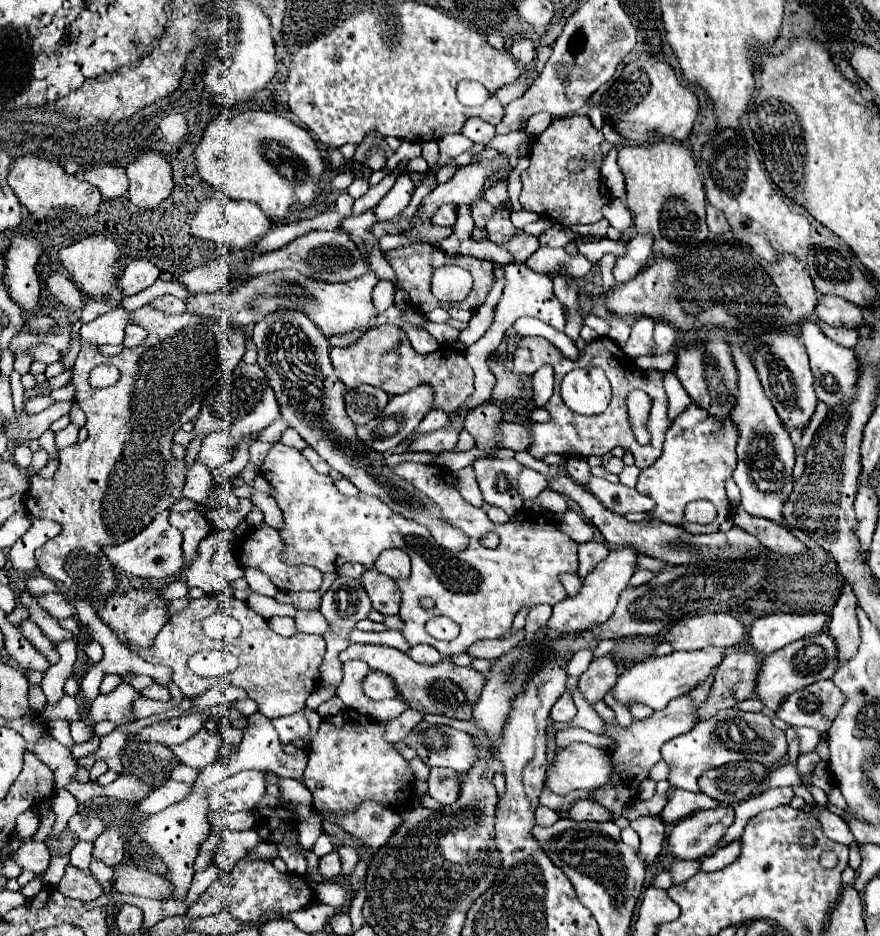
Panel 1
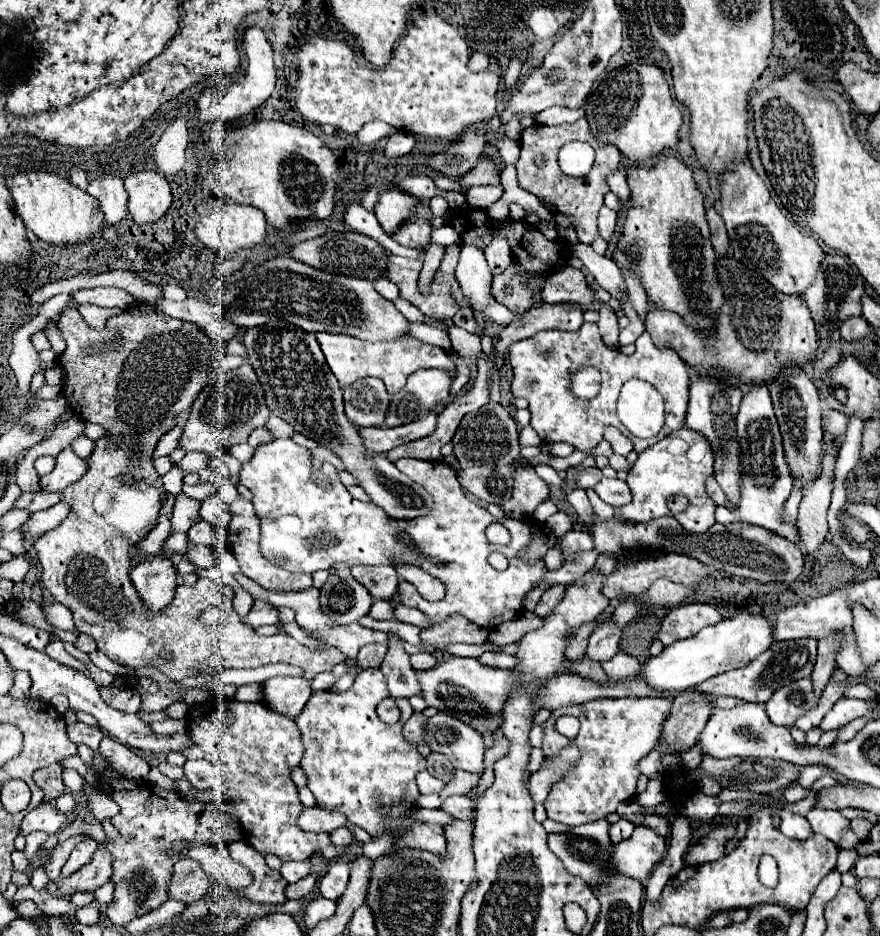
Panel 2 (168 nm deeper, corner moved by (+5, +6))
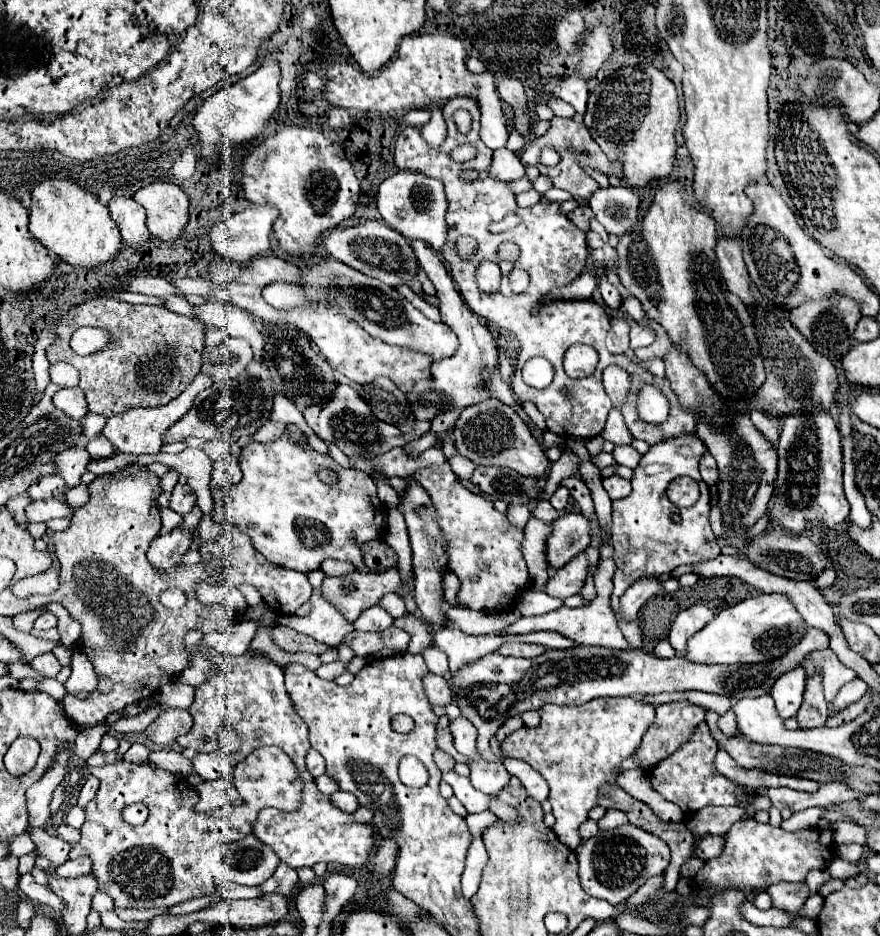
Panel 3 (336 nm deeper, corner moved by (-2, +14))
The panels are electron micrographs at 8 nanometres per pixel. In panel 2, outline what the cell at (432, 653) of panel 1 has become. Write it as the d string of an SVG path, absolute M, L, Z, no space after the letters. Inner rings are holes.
M420 652L420 654L412 654L410 656L410 662L412 662L412 668L416 672L424 672L424 670L430 670L436 666L436 658L432 654L426 654L426 652Z

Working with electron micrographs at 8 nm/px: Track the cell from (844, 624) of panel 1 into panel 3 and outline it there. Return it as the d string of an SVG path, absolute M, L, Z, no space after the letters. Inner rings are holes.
M817 670L811 678L807 678L807 690L805 690L803 704L797 712L797 720L801 728L815 728L815 726L823 726L827 716L829 716L827 700L823 696L823 682Z

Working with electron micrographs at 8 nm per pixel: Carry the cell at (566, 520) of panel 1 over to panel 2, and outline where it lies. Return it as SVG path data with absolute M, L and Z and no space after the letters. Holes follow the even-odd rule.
M556 512L552 514L548 520L546 520L546 528L556 536L556 538L562 538L570 528L572 528L572 520L568 514L564 512Z

